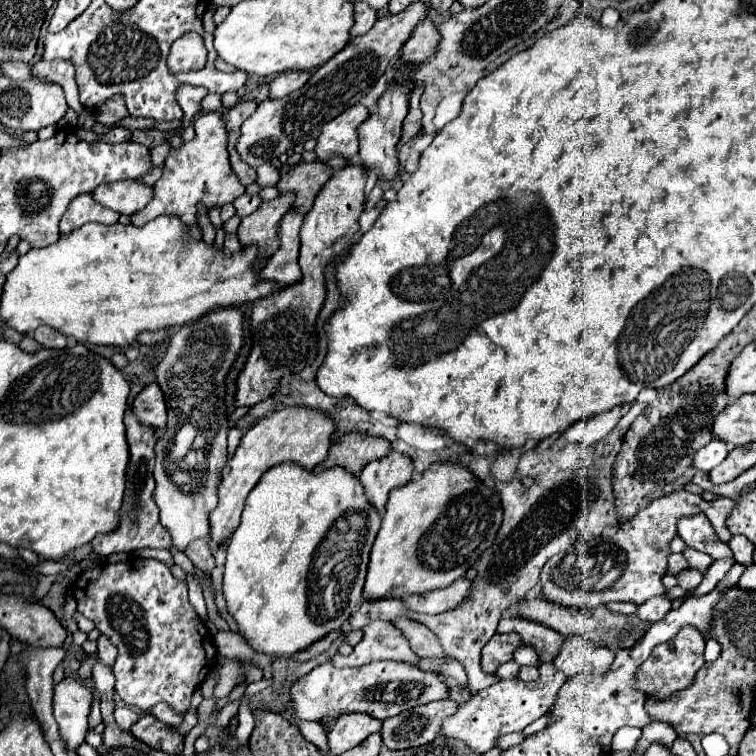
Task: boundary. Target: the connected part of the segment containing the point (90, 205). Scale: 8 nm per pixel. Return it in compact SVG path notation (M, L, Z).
M79 195L77 199L71 201L67 213L63 215L59 227L61 233L71 233L73 229L79 229L81 225L85 225L87 221L95 221L95 223L103 223L103 225L113 225L119 221L119 213L99 207L99 203L95 203L93 195Z

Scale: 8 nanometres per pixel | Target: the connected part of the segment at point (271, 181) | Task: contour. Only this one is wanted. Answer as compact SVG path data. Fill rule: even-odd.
M263 163L257 167L257 183L261 187L267 187L267 185L277 185L281 179L281 171L277 167L273 167L271 163Z

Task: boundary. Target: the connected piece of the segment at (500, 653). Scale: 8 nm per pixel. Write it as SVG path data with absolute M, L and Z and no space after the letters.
M514 633L498 634L483 647L481 667L485 673L495 673L497 665L513 659L513 652L523 643L520 635Z

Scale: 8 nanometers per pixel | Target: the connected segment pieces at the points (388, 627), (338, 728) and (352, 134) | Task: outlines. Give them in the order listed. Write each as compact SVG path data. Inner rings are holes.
M375 621L363 627L363 639L353 647L351 655L335 655L330 662L337 667L361 667L371 661L393 659L415 665L417 655L409 649L407 639L387 621Z
M341 715L327 733L331 753L341 755L343 751L359 745L375 731L381 731L379 719L371 719L369 715Z
M355 105L343 111L339 117L335 117L327 127L323 127L315 155L319 161L329 161L331 157L345 157L353 159L357 157L357 129L367 119L369 109L365 105Z

